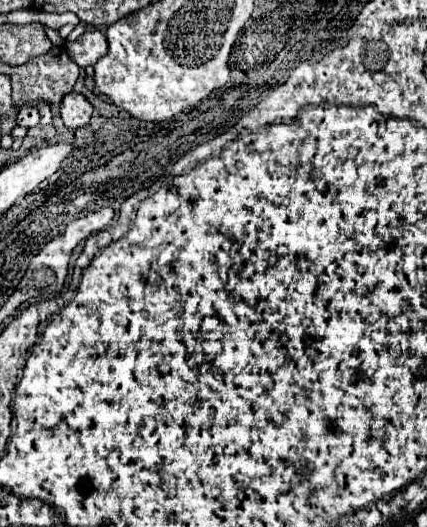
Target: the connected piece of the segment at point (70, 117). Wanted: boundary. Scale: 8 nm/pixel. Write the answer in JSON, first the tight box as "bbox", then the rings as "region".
{"bbox":[60,91,92,129],"region":[[[70,91],[64,95],[64,99],[60,103],[60,117],[62,117],[64,125],[70,129],[84,127],[92,117],[92,103],[84,95]]]}

